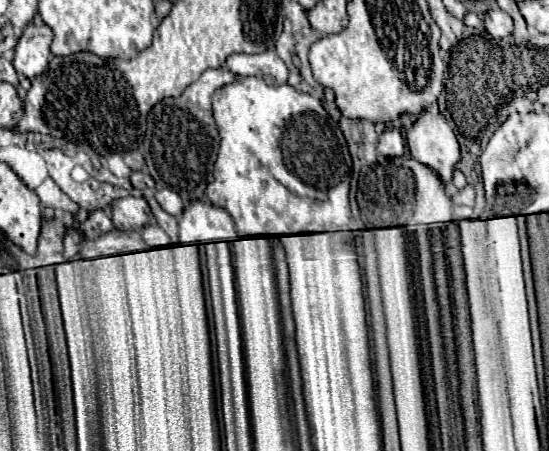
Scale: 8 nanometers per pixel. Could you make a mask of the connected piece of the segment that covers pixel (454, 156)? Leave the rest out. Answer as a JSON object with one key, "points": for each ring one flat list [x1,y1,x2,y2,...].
{"points":[[424,112,418,122,406,130,408,148,414,160,428,166,448,184,460,160,460,146,442,114]]}

